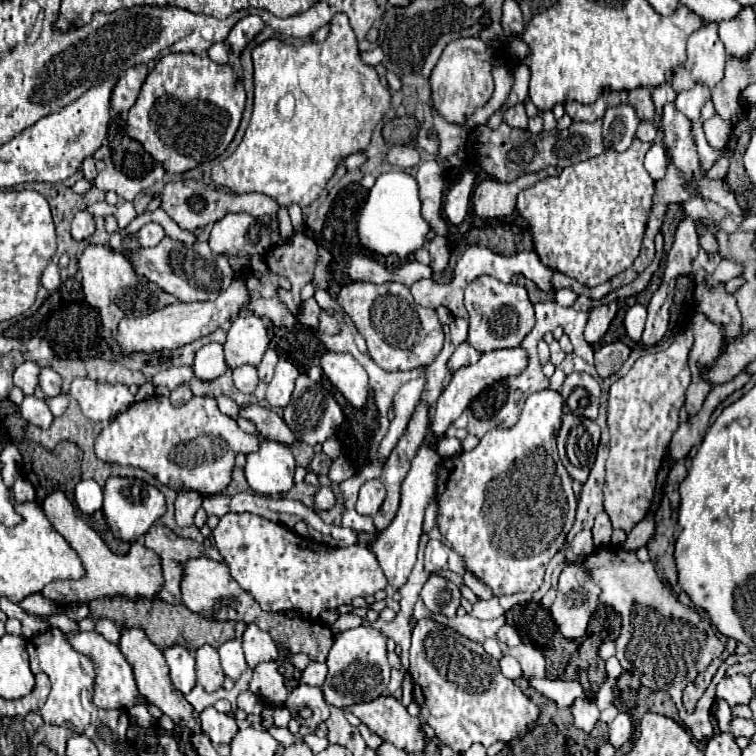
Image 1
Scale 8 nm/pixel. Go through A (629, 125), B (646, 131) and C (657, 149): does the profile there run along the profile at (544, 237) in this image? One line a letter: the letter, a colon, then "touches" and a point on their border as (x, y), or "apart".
A: touches (623, 150)
B: touches (643, 141)
C: touches (645, 168)

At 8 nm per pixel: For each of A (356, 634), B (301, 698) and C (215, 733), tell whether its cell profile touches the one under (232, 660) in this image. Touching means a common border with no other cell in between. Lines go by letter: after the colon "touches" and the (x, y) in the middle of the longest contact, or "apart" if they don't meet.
A: apart
B: apart
C: apart

